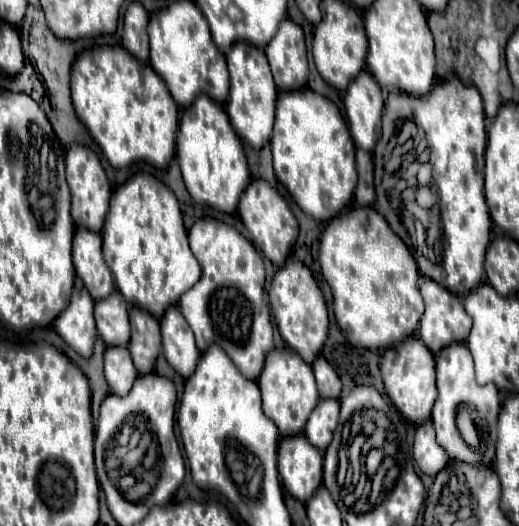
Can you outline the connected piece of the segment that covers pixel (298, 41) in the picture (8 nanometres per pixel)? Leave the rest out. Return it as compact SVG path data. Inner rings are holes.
M284 19L264 49L280 91L302 89L308 81L308 57L304 31L292 19Z

